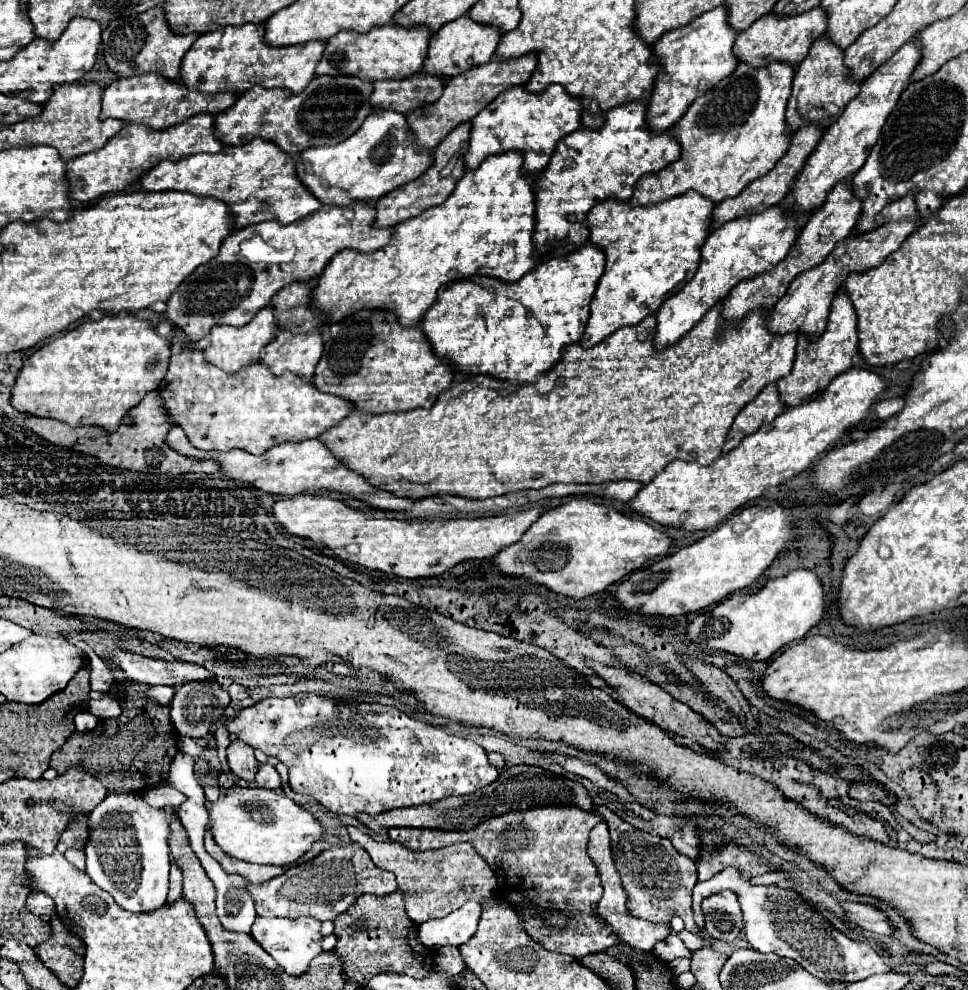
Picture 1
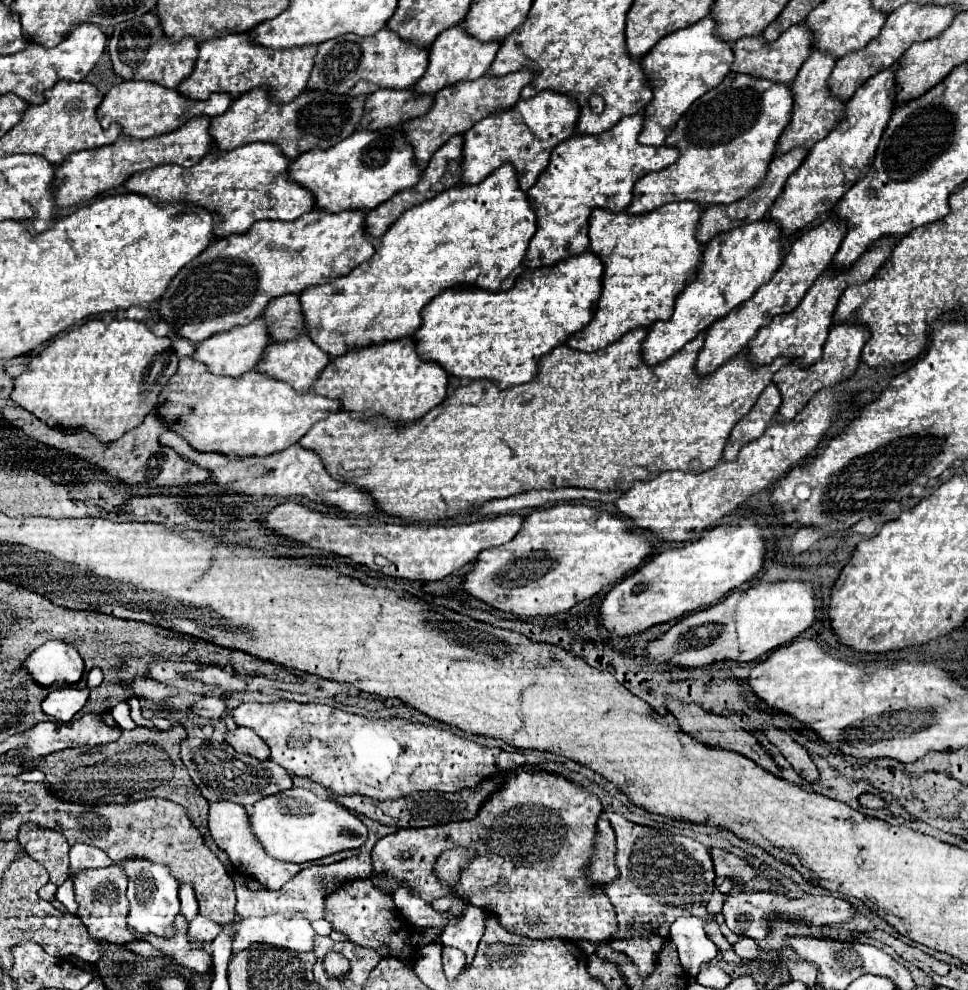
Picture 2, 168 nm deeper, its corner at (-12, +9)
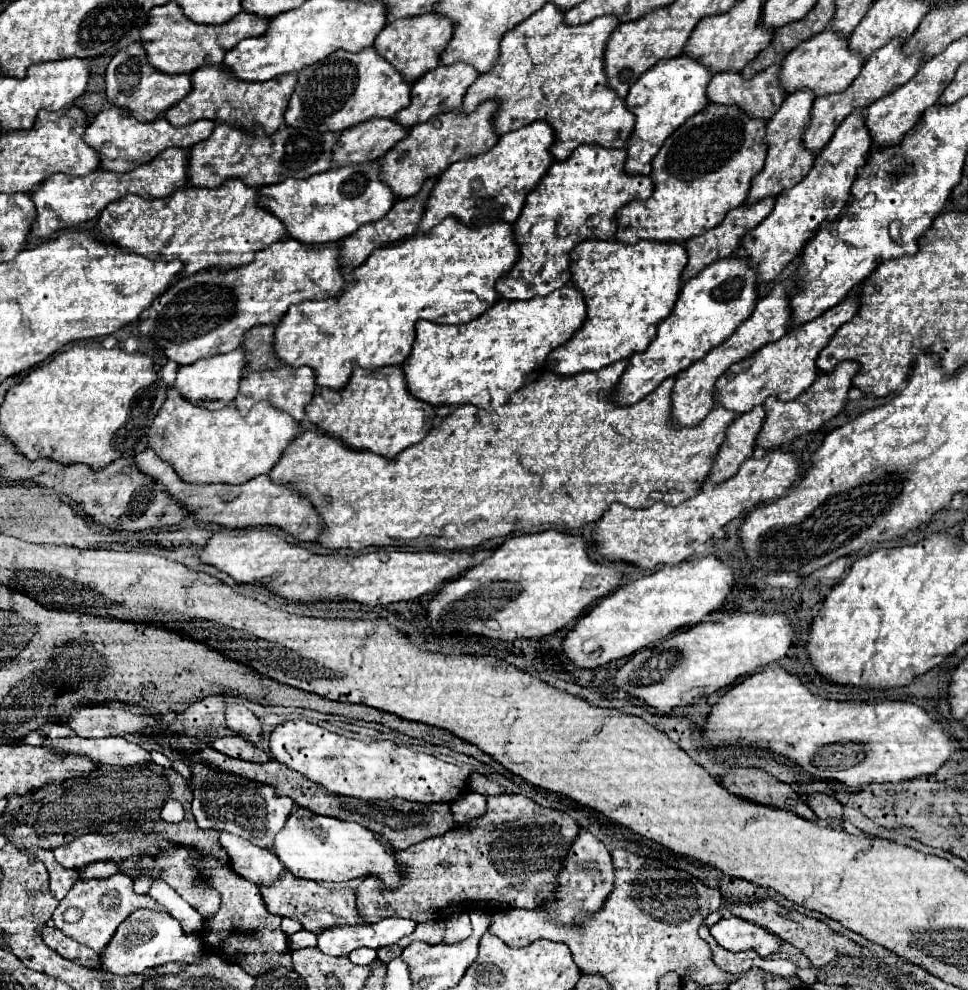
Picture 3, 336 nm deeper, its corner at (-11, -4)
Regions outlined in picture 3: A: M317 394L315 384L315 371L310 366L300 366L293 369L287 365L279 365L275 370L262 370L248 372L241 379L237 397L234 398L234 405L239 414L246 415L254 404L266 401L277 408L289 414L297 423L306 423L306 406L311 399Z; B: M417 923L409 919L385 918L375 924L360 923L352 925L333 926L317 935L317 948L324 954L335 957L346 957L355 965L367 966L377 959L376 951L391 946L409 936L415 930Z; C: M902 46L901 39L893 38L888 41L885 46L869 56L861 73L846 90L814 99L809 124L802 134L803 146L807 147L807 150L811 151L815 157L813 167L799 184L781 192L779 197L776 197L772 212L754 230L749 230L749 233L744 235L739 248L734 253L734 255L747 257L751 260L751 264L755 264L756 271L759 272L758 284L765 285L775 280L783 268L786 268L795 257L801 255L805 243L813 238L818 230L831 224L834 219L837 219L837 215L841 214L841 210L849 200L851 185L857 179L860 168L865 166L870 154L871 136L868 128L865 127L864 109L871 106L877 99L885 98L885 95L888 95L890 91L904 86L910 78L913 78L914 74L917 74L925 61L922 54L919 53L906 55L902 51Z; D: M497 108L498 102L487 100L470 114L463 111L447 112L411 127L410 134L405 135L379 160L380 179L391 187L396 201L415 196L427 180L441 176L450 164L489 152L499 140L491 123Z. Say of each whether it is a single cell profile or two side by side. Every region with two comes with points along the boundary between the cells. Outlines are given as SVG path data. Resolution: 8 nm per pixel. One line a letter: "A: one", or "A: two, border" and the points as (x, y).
A: one
B: two, border (375, 951), (371, 947), (357, 947), (346, 957)
C: two, border (863, 109), (860, 108), (853, 111), (836, 128), (834, 134), (815, 157)
D: one

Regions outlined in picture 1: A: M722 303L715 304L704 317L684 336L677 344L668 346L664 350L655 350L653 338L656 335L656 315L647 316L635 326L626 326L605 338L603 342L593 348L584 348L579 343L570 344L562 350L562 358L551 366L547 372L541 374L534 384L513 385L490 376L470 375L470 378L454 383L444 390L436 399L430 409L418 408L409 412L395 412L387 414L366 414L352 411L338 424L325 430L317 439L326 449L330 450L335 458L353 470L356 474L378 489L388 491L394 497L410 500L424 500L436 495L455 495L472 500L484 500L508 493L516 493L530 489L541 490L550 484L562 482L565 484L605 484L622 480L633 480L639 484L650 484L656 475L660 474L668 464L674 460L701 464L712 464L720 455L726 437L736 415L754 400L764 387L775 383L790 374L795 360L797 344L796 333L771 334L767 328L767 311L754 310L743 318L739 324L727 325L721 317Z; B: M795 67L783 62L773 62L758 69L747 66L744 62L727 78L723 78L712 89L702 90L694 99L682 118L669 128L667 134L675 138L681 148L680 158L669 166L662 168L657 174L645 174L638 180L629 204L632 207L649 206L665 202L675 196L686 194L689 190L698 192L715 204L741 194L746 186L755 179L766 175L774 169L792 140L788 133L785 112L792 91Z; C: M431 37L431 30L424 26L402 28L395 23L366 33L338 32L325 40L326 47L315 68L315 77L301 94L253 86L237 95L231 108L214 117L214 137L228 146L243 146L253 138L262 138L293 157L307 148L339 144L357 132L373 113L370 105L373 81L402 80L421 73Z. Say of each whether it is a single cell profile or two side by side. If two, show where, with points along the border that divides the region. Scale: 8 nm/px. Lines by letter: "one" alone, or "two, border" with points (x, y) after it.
A: one
B: one
C: two, border (315, 77), (320, 75), (336, 76), (348, 74), (372, 81)

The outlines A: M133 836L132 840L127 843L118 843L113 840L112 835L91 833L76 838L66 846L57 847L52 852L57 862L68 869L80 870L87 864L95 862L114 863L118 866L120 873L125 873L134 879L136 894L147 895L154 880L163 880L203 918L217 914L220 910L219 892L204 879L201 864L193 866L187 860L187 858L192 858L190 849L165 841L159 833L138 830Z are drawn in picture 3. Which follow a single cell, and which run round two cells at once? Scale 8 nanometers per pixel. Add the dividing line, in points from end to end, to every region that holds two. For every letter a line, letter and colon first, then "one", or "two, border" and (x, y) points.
A: one

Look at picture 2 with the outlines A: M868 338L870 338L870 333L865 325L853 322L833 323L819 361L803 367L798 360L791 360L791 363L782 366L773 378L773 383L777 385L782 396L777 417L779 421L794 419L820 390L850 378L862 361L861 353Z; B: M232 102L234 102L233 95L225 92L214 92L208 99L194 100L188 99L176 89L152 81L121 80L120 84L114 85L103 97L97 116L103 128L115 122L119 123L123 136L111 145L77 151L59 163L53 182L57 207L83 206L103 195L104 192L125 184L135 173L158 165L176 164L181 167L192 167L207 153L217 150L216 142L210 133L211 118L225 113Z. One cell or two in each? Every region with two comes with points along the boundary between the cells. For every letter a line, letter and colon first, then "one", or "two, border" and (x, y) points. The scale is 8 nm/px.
A: one
B: two, border (211, 117), (197, 114), (174, 130), (149, 138), (123, 136)

